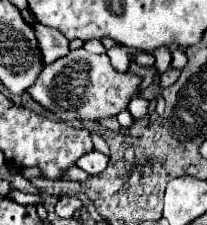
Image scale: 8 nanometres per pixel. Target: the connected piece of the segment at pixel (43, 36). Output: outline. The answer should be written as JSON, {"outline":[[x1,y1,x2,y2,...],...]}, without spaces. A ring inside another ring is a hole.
{"outline":[[35,23,33,29,35,29,35,37,39,41,39,51,41,51,45,65,49,65,69,53,69,41,57,29,45,27,41,23]]}

